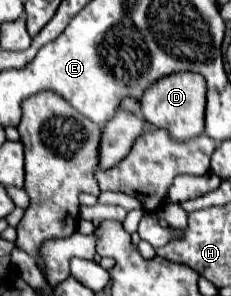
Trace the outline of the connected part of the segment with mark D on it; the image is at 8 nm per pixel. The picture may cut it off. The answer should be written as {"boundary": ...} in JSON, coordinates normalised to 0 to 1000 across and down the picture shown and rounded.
{"boundary":[[[771,243],[667,277],[615,324],[623,399],[719,439],[753,473],[805,480],[883,453],[883,365],[892,365],[892,270],[840,243]]]}

